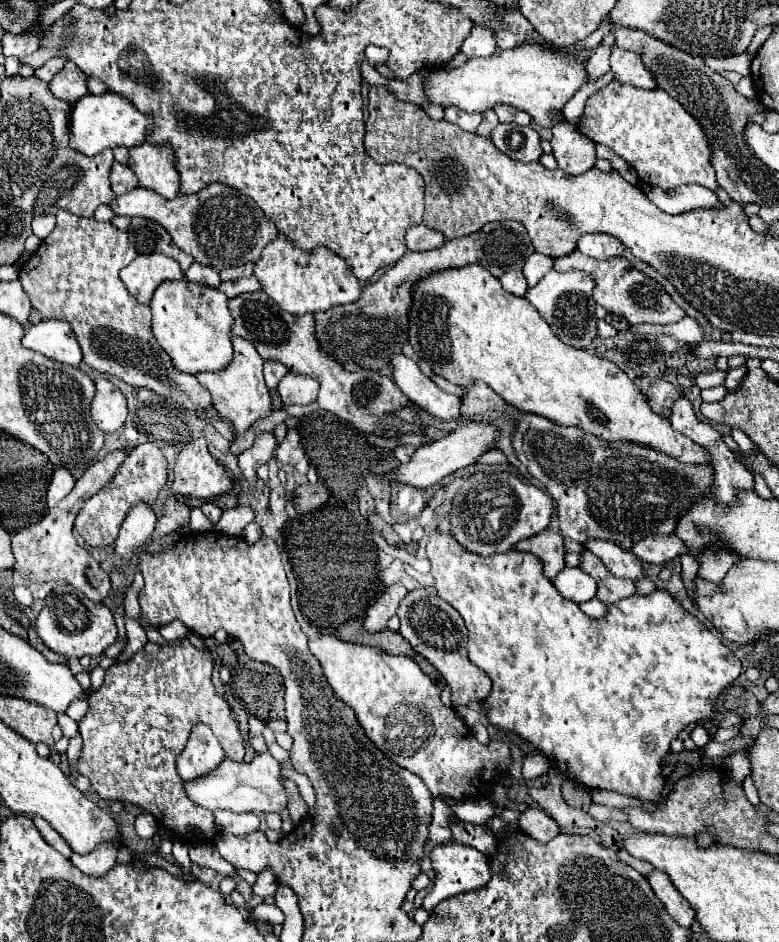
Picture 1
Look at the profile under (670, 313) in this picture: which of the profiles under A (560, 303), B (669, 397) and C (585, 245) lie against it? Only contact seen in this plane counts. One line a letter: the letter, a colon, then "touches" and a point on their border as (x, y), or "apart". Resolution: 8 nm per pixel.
A: touches (584, 271)
B: apart
C: touches (596, 258)

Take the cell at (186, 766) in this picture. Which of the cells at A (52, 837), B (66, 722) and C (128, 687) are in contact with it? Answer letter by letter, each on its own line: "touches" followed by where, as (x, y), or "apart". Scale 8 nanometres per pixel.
A: apart
B: apart
C: touches (188, 740)

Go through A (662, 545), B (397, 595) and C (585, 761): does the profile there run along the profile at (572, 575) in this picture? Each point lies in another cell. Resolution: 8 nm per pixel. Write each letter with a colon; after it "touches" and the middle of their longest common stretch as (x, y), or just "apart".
A: apart
B: apart
C: touches (563, 595)

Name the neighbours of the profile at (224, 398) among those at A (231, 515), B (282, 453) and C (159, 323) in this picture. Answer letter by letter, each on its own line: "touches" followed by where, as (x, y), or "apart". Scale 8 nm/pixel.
A: apart
B: apart
C: touches (222, 369)

